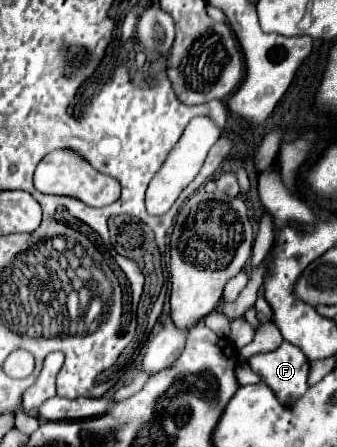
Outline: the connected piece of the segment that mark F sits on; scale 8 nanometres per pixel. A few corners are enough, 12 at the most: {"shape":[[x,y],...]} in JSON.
{"shape":[[287,341],[249,369],[285,407],[309,389],[309,361]]}

